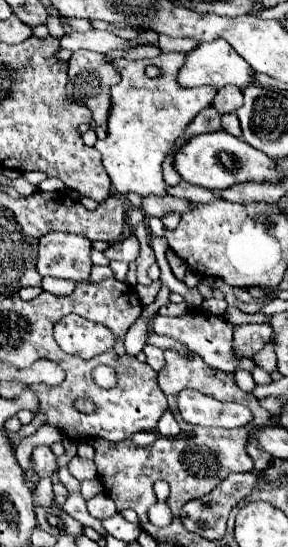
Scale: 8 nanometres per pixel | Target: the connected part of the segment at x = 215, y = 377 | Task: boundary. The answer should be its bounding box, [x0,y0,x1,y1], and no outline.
[159,351,271,423]

